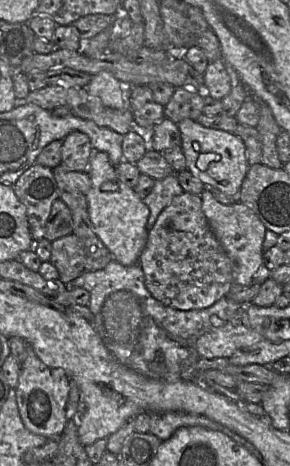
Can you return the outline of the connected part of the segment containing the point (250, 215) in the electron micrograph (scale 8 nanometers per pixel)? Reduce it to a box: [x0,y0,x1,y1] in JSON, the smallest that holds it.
[200,189,267,285]

